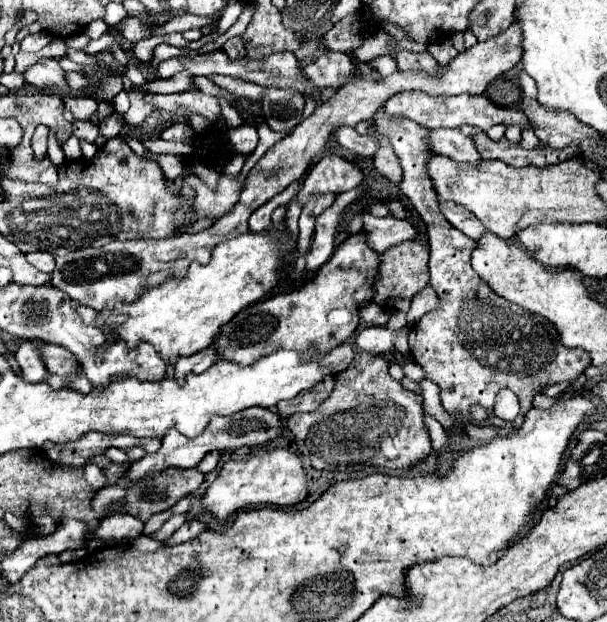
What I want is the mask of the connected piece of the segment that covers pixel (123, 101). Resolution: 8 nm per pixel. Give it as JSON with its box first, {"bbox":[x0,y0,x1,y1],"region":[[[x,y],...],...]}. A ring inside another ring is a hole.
{"bbox":[113,90,130,114],"region":[[[122,90],[113,98],[113,105],[116,112],[124,114],[130,107],[129,95],[125,90]]]}

